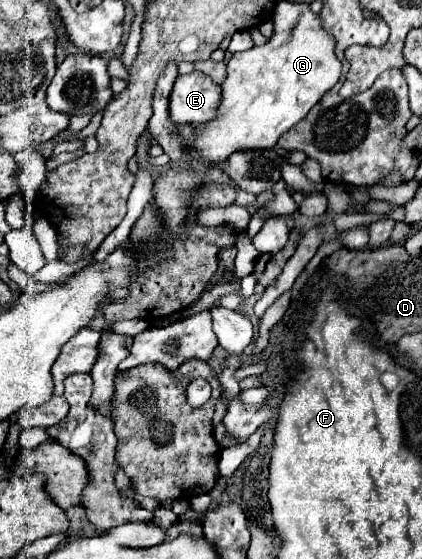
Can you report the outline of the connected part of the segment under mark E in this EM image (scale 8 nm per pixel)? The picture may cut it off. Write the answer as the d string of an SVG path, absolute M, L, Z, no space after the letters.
M200 71L178 75L170 91L170 119L180 123L204 123L216 117L220 101L218 85Z

